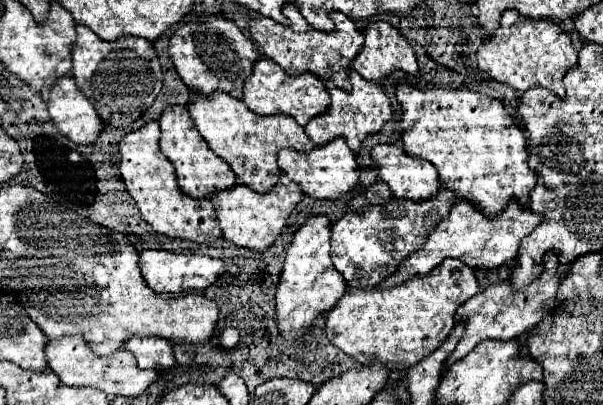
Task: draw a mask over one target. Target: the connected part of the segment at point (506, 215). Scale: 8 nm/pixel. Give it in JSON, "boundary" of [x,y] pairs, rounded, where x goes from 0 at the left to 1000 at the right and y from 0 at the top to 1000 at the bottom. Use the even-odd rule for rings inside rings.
{"boundary":[[[765,494],[748,514],[745,533],[738,543],[731,543],[725,553],[725,563],[711,578],[708,602],[698,617],[678,627],[678,637],[672,637],[672,647],[662,657],[662,667],[652,681],[645,681],[638,696],[632,696],[629,706],[632,711],[658,706],[685,681],[705,681],[721,657],[728,657],[738,637],[761,637],[765,647],[771,647],[781,662],[824,662],[824,657],[837,652],[841,642],[857,637],[861,598],[897,548],[900,548],[897,528],[887,528],[884,519],[867,514],[857,494],[844,494],[841,514],[821,533],[804,533],[801,523],[794,523],[794,514],[788,504]]]}

